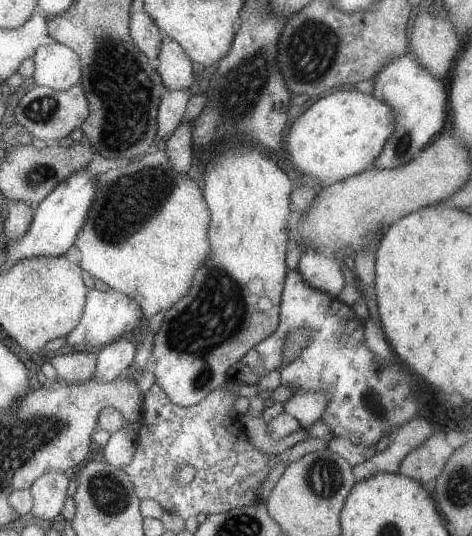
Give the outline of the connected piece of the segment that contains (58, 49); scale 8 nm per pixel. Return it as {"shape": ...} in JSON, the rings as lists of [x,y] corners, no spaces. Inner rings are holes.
{"shape":[[[51,43],[37,48],[33,54],[36,85],[53,91],[65,91],[80,83],[81,68],[77,54],[67,46]]]}

